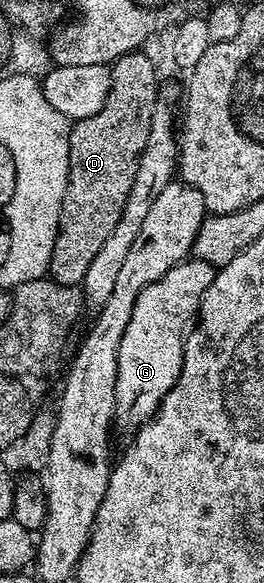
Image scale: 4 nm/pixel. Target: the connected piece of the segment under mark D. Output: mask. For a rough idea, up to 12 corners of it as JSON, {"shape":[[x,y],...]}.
{"shape":[[145,50],[110,67],[70,128],[49,278],[78,287],[120,221],[160,82]]}

